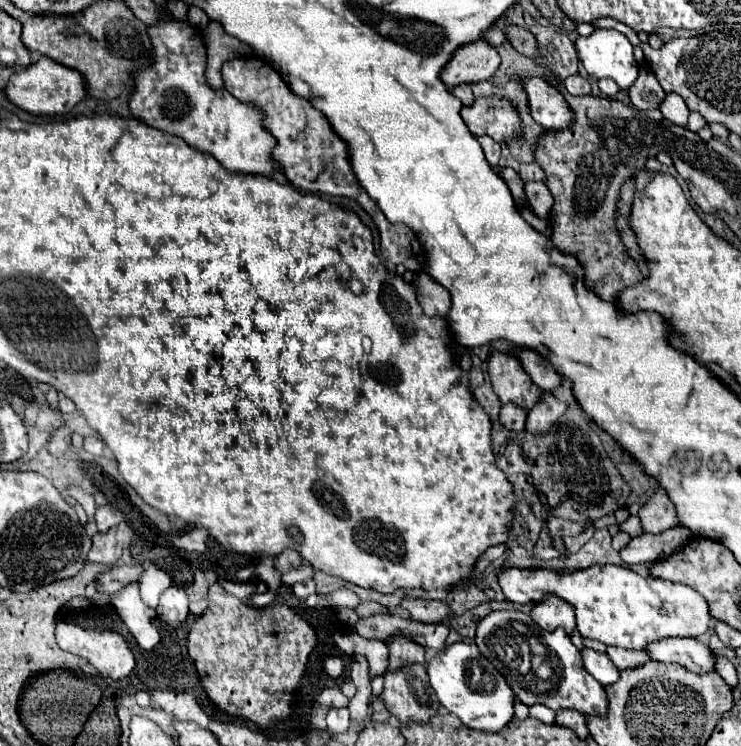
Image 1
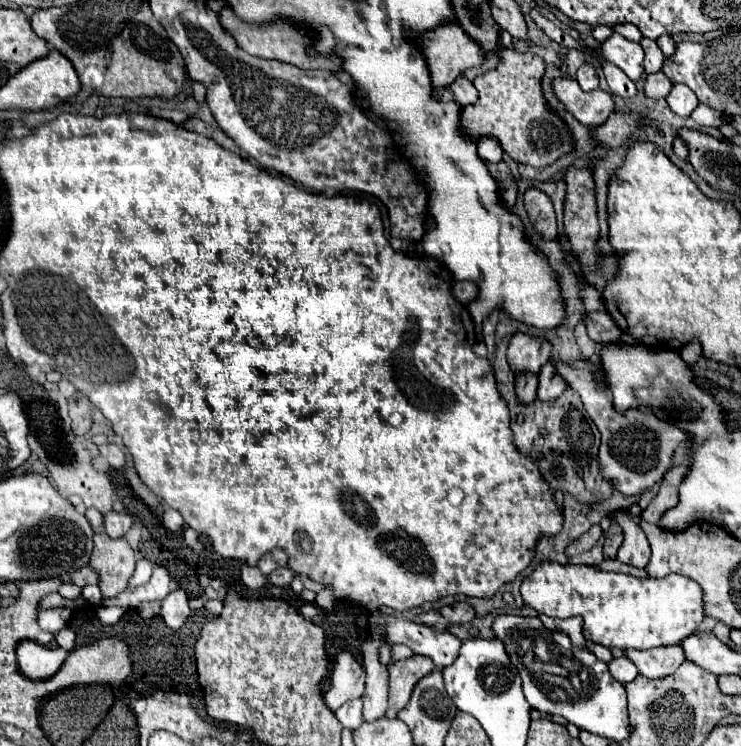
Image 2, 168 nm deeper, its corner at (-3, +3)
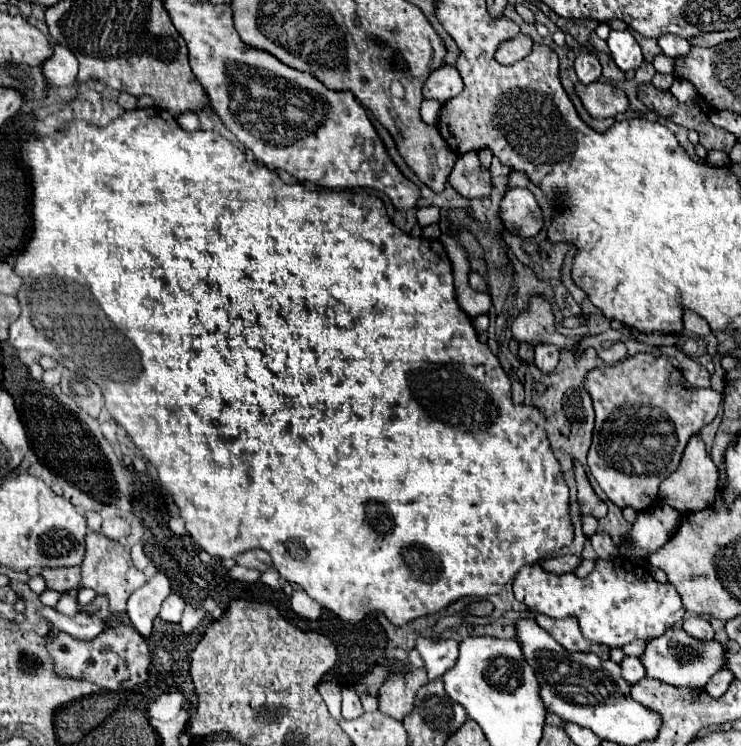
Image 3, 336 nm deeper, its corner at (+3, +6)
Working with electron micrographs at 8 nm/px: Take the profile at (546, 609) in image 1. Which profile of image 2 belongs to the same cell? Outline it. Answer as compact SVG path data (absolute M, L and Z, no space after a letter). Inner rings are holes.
M580 616L558 620L558 630L568 634L568 638L572 640L572 644L576 648L586 648L586 638L582 634L582 620L580 620Z

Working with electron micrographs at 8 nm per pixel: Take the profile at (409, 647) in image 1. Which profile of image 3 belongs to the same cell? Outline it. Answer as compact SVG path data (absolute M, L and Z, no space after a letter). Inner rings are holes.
M414 669L408 673L392 673L378 691L380 711L390 715L392 719L402 721L414 703L414 695L420 685L428 681L424 669Z

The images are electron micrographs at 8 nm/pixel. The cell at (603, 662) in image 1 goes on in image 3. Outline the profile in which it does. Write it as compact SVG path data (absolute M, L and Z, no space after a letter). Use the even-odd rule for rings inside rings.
M624 657L622 663L622 677L628 681L628 683L634 683L634 681L640 681L644 679L644 669L642 669L642 663L638 661L638 657Z

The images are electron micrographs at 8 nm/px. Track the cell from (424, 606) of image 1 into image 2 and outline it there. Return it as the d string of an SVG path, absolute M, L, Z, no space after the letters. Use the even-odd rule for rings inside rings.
M456 602L452 606L444 606L440 608L440 614L450 622L450 624L466 624L470 620L474 620L476 612L470 604L466 602Z

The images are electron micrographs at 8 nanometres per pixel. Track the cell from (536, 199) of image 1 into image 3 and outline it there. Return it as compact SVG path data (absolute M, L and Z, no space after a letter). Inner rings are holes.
M520 187L508 189L506 197L502 199L502 219L510 233L526 239L536 237L544 227L544 215L534 193Z

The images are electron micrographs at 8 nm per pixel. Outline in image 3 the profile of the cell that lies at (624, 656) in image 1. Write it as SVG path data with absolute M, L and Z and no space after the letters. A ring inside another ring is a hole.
M674 627L674 629L668 629L662 637L648 641L640 661L646 669L646 677L650 677L650 679L658 679L658 681L664 681L670 685L694 685L694 687L698 687L698 685L706 685L706 681L716 671L724 669L722 649L724 647L720 641L710 641L710 645L702 645L702 641L694 641L680 627Z

